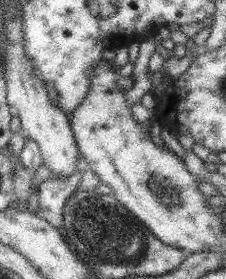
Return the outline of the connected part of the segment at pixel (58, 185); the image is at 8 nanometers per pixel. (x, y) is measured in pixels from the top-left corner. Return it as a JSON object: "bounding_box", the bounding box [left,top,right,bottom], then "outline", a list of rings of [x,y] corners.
{"bounding_box":[37,156,87,228],"outline":[[[79,156],[78,168],[71,176],[50,174],[37,187],[37,204],[41,211],[37,215],[46,220],[53,228],[61,227],[61,212],[65,201],[77,190],[83,171],[87,169],[83,158]]]}

